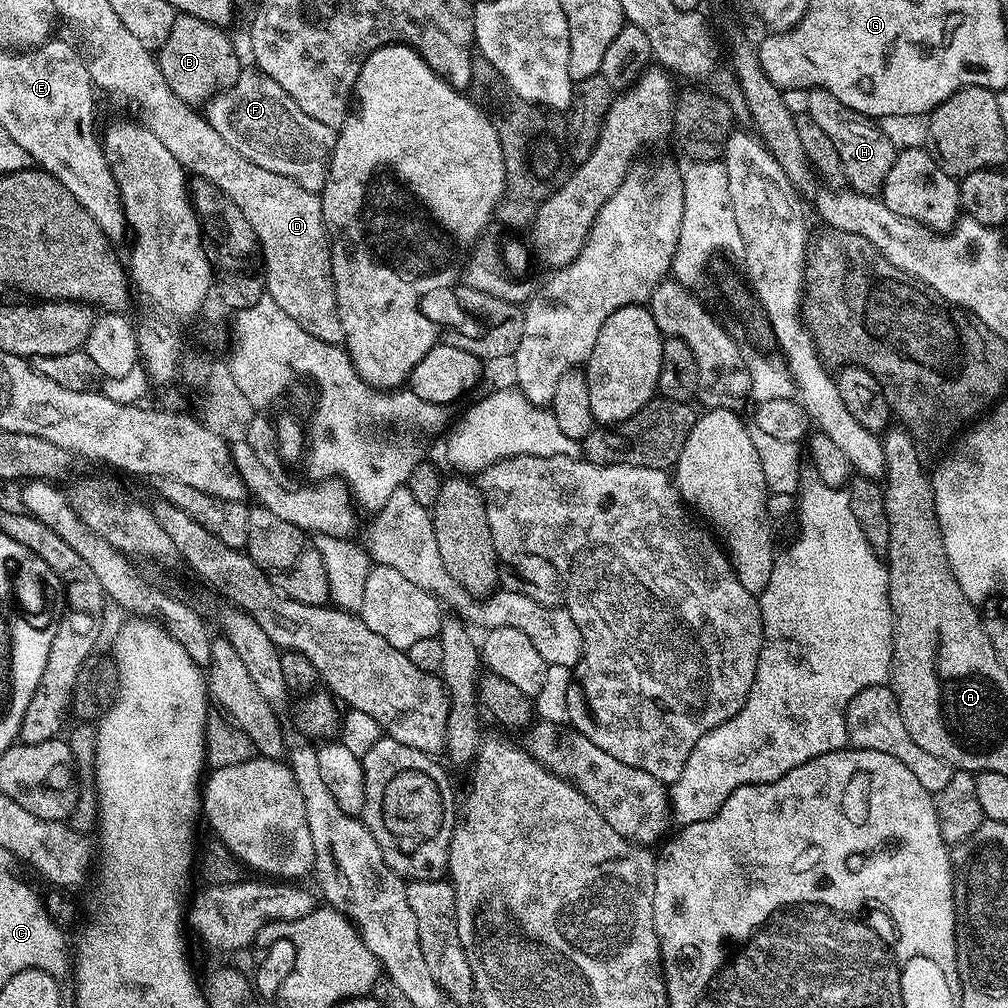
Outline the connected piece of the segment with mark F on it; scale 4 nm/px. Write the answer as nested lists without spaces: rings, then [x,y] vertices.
[[[259,70],[241,71],[238,82],[224,92],[213,96],[206,105],[206,118],[242,158],[282,174],[298,182],[306,190],[321,193],[328,177],[328,163],[332,161],[332,151],[336,145],[337,129],[326,126],[312,118],[264,72]]]

